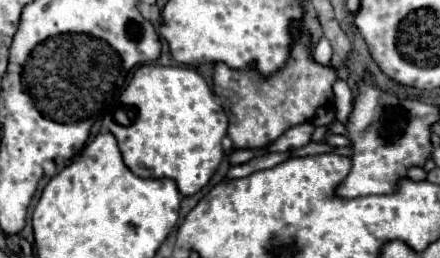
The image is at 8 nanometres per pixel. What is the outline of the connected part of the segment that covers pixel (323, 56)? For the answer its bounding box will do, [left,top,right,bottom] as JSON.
[313,38,331,66]

